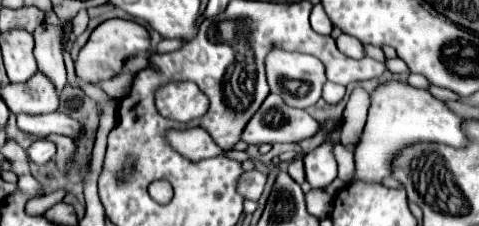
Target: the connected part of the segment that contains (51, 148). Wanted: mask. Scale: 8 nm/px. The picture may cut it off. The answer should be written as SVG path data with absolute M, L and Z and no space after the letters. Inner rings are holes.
M37 139L29 149L27 149L27 155L29 159L35 163L35 165L45 165L53 159L55 155L55 145L51 141L45 141L45 139Z

